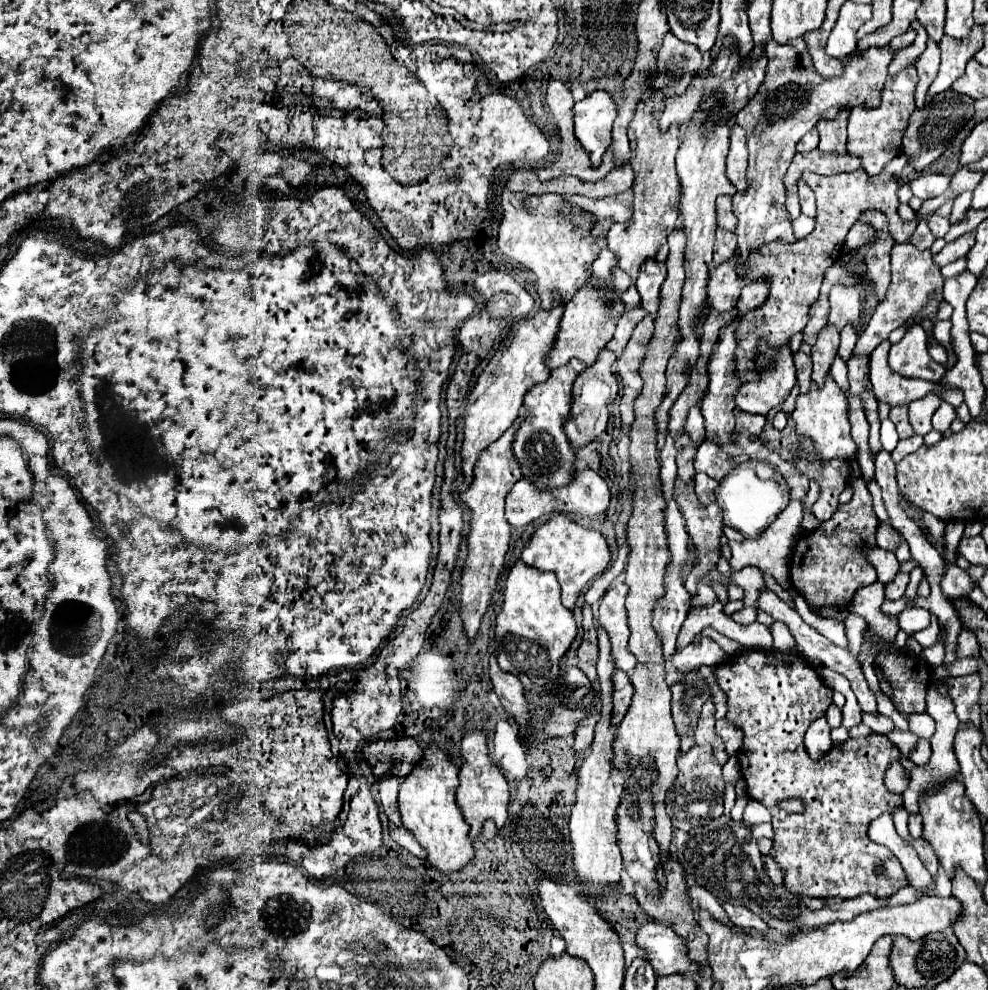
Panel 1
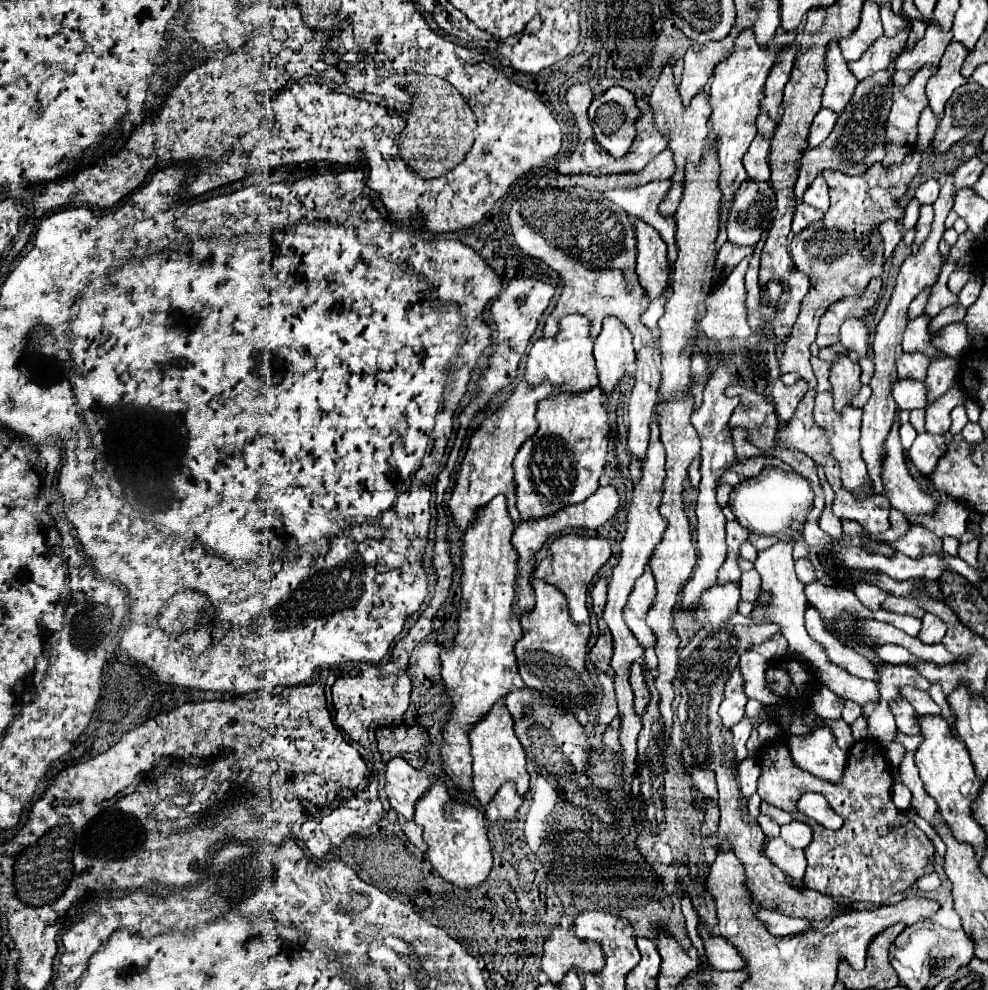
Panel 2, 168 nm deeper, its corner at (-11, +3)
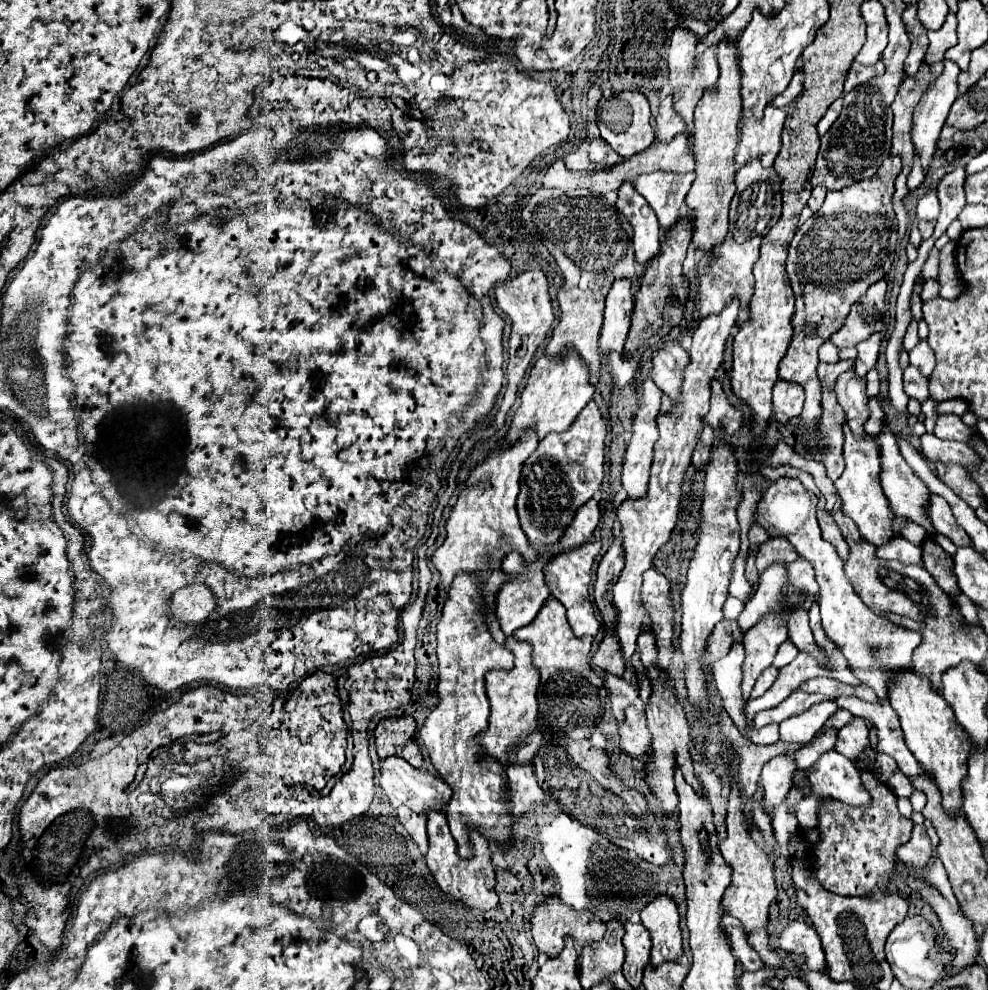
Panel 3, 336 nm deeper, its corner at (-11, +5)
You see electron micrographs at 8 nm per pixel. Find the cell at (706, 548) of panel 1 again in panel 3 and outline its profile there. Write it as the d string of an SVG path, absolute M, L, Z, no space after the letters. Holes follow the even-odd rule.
M752 525L750 527L750 531L748 531L748 539L750 539L750 549L754 547L754 545L758 545L758 543L764 543L766 539L768 539L768 533L760 527L760 525Z

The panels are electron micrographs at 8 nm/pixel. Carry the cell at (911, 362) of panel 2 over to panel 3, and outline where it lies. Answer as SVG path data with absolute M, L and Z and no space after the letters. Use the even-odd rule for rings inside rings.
M914 365L904 369L904 391L908 397L918 399L920 403L928 399L928 379Z

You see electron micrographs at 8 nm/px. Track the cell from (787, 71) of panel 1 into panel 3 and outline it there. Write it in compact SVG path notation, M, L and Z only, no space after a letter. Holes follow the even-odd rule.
M948 13L946 21L940 29L928 31L928 39L930 39L930 45L928 45L924 63L932 65L932 63L938 63L938 61L944 59L946 49L956 45L956 15Z

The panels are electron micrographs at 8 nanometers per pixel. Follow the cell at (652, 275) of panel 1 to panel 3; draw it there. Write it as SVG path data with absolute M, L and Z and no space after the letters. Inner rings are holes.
M626 181L618 189L616 207L624 213L624 217L634 227L634 253L636 261L644 267L656 253L660 253L660 227L658 219L652 213L652 207L636 193L630 181Z

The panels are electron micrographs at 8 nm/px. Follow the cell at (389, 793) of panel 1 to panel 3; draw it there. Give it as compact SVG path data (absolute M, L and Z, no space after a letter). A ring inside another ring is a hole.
M400 757L384 759L382 775L380 775L380 787L384 789L384 793L390 799L392 807L406 805L406 807L410 807L416 813L422 813L422 811L442 811L444 805L448 805L448 801L450 801L450 787L442 779L434 777L428 771L412 767L406 759L400 759Z

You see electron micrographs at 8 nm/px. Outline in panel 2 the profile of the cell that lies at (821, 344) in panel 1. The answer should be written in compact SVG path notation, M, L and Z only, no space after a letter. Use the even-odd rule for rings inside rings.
M840 355L838 363L832 365L830 383L836 411L842 411L846 405L850 405L854 395L860 391L860 373L860 365L852 363L846 355Z

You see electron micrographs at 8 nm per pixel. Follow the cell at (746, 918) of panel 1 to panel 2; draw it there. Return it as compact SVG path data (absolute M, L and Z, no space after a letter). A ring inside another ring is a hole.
M762 909L758 911L758 917L766 923L768 931L776 937L786 937L786 935L798 935L810 929L810 921L808 919L800 919L800 917L790 917L784 915L780 911L768 911Z

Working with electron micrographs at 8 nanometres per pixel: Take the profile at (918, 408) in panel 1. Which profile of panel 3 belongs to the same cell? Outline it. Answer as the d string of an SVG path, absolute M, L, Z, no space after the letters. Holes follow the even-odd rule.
M940 415L934 425L934 435L966 443L970 439L970 427L966 427L958 415Z

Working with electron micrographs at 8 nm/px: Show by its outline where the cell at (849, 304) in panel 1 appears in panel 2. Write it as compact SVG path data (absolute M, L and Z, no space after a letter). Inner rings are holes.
M850 319L840 329L840 341L856 355L856 357L850 357L856 363L858 359L868 355L868 345L870 345L868 337L870 337L870 331L866 329L864 319Z

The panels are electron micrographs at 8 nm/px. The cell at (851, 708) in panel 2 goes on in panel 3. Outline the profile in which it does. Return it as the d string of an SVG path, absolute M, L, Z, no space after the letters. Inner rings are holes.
M820 701L806 709L804 713L790 717L780 723L780 741L784 743L808 743L814 733L838 711L840 707L834 705L834 701Z

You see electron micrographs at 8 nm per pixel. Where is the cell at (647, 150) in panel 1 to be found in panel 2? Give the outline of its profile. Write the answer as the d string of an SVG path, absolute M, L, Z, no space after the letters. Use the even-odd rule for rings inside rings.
M674 59L668 61L668 65L662 69L662 75L654 87L654 93L650 97L650 107L654 109L654 121L656 125L664 127L666 135L670 137L670 145L668 149L674 151L674 163L676 163L676 173L672 175L672 191L668 193L668 197L664 199L664 203L660 205L660 211L662 215L674 215L676 213L676 207L682 199L682 193L684 193L684 167L688 161L700 161L706 145L708 145L708 133L710 133L710 115L712 115L712 109L710 109L710 97L708 93L702 89L692 101L688 107L682 105L682 99L680 99L680 93L678 93L678 79L674 77Z

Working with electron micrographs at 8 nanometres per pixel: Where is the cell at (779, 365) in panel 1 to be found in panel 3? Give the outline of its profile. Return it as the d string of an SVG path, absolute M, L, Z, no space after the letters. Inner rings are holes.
M776 381L774 385L774 413L776 419L780 423L788 423L788 419L798 417L802 413L802 405L804 405L804 389L796 383L788 383L788 381Z

